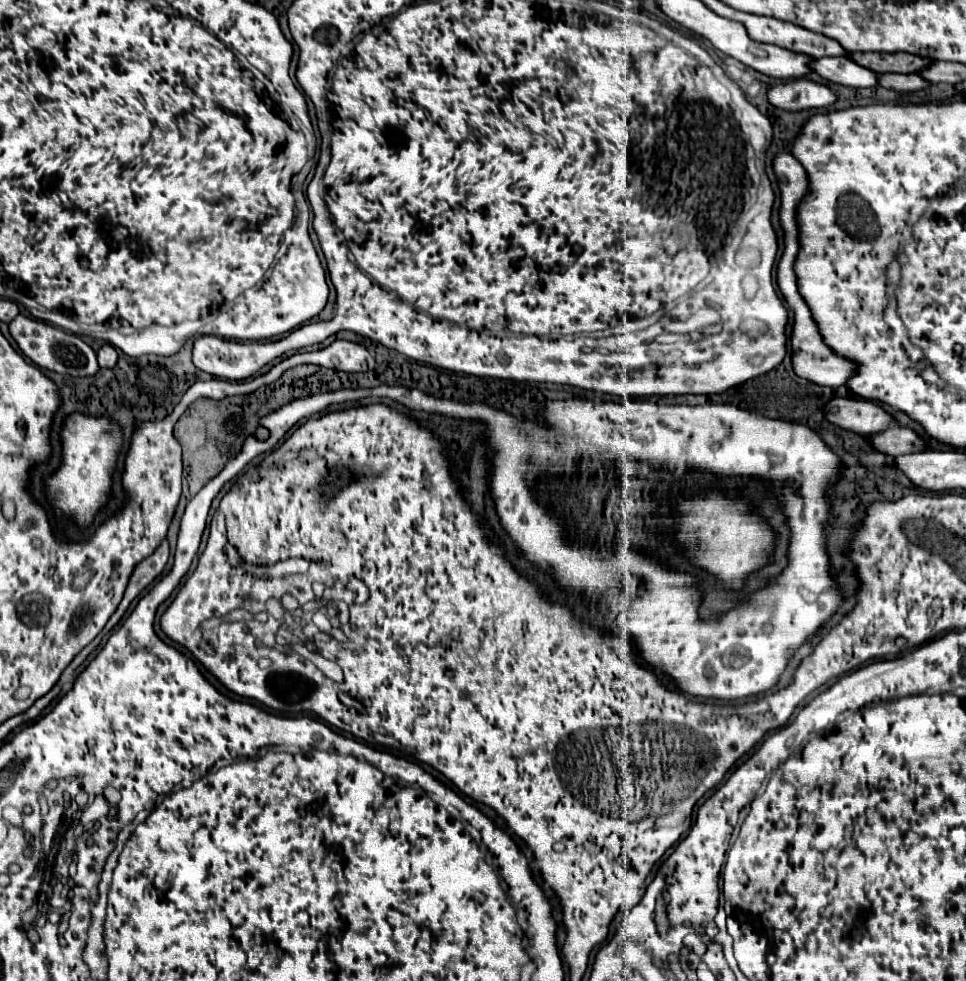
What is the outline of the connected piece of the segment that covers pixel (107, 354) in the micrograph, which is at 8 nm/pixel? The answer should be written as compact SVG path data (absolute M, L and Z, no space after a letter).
M102 345L100 349L98 349L98 365L100 367L114 367L116 365L116 359L118 359L118 353L116 353L116 349L112 347L112 345Z

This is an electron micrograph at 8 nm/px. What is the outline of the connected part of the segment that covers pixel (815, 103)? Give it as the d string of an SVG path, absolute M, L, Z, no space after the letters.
M810 79L787 80L768 91L770 105L786 111L802 109L820 109L836 101L836 93L820 83Z

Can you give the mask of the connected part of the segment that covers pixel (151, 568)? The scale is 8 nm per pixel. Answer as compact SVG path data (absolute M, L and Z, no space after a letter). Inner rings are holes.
M162 541L162 543L156 547L156 551L154 551L152 555L148 555L144 561L140 561L140 563L134 567L134 573L132 573L132 577L130 577L130 581L128 581L128 587L126 587L126 591L124 591L124 597L122 597L120 605L118 605L117 610L110 617L104 629L86 647L90 647L96 639L100 639L101 643L103 637L108 634L115 625L119 624L128 609L128 605L130 605L130 601L132 601L134 597L138 597L140 591L146 589L156 577L160 577L160 573L162 573L164 567L166 567L166 561L168 561L168 541Z

